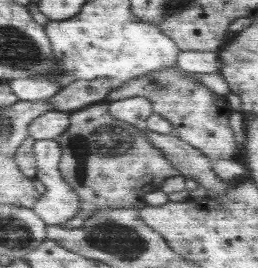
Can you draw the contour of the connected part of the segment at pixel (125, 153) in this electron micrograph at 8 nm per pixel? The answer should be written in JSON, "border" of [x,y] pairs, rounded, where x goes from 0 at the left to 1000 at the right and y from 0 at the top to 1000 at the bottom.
{"border":[[[407,377],[271,425],[267,474],[217,511],[236,552],[229,642],[310,735],[310,776],[302,799],[236,847],[306,847],[388,780],[496,776],[554,757],[558,735],[616,709],[647,664],[698,653],[663,593],[558,511],[566,489],[496,451],[446,444],[419,422]]]}

